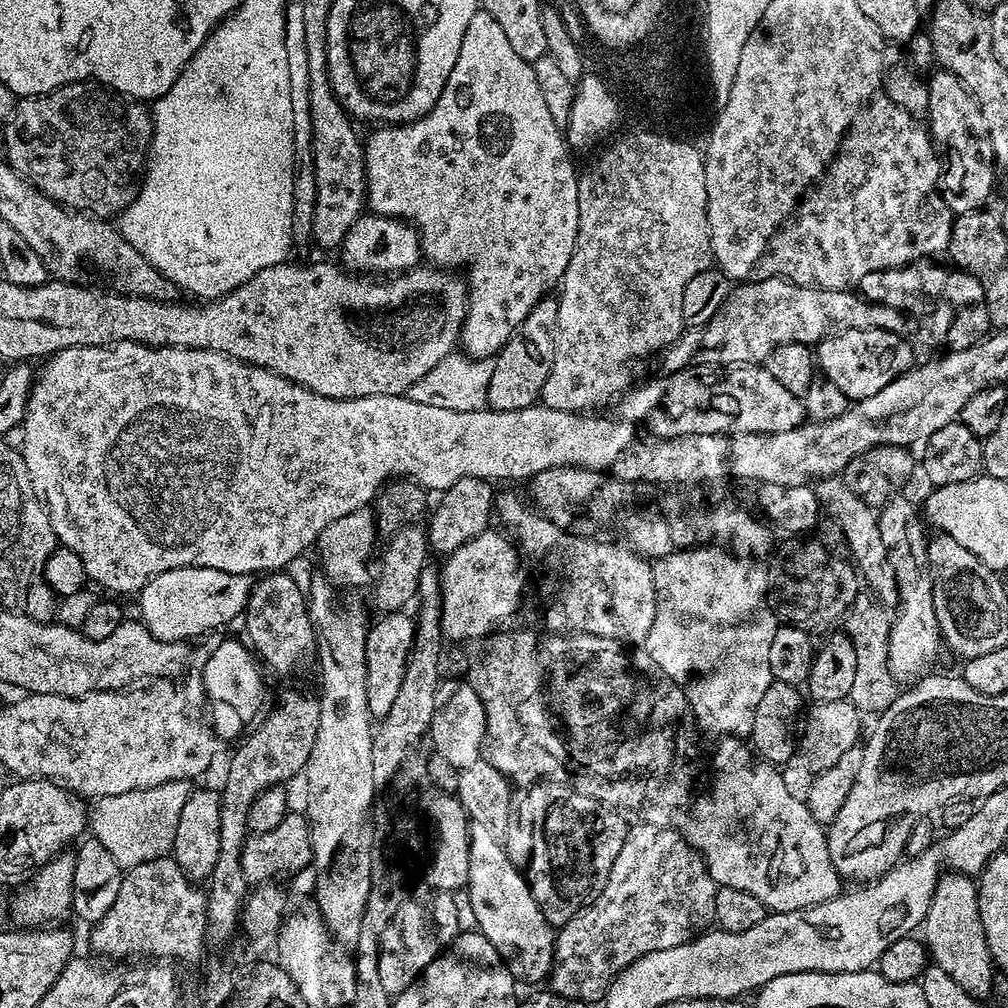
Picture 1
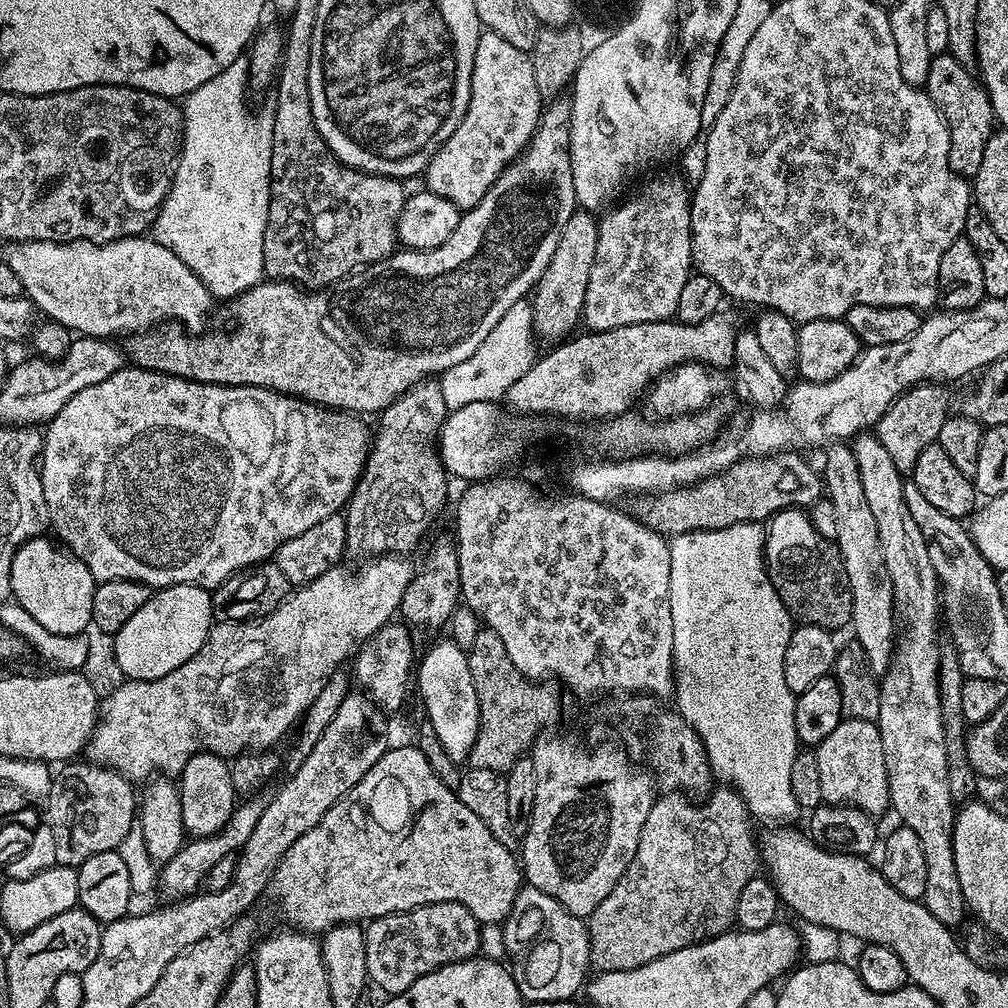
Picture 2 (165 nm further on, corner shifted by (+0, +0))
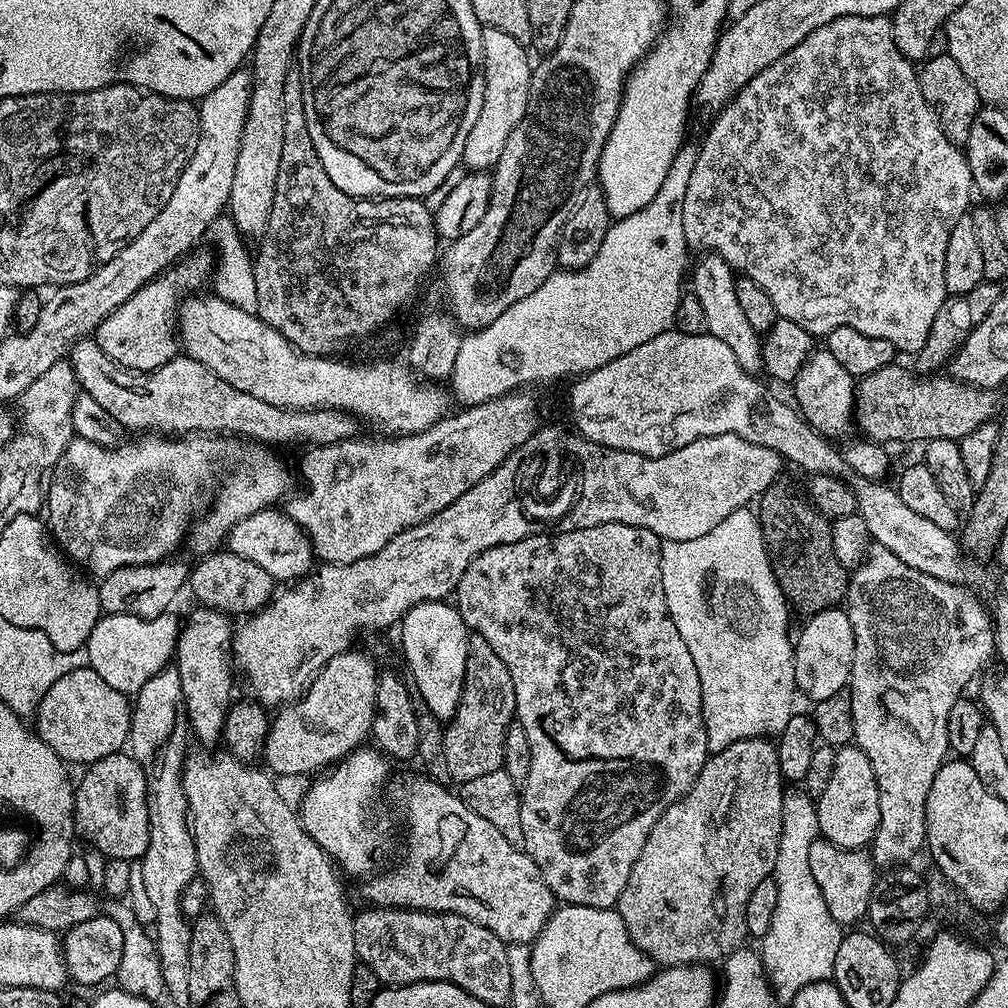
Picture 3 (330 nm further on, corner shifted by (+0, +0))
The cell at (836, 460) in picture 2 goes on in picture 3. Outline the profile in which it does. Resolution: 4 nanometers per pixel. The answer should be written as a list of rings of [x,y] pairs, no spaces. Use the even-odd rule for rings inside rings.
[[[879,546],[873,547],[865,556],[864,561],[857,568],[851,569],[848,578],[848,594],[846,597],[846,611],[850,625],[854,632],[854,660],[850,681],[850,695],[852,698],[852,713],[854,714],[854,744],[861,748],[870,760],[870,766],[874,766],[874,778],[878,782],[878,802],[880,803],[880,821],[876,837],[870,845],[870,855],[877,865],[904,866],[909,863],[911,856],[916,851],[923,849],[926,844],[926,798],[930,794],[930,782],[934,782],[934,774],[943,766],[950,749],[946,738],[946,718],[950,718],[950,709],[954,702],[958,702],[965,695],[964,687],[975,681],[985,671],[984,663],[993,659],[996,633],[994,620],[988,612],[971,596],[967,587],[950,582],[942,582],[930,574],[924,574],[922,570],[914,570],[914,566],[906,566],[898,554],[892,554],[890,550]]]

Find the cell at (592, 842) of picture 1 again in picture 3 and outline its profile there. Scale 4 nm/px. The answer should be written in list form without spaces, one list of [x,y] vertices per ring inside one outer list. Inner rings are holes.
[[[618,522],[522,538],[518,542],[488,548],[473,558],[454,593],[454,607],[460,611],[466,627],[486,638],[494,654],[506,662],[506,670],[510,670],[516,699],[515,719],[522,730],[526,730],[526,738],[530,741],[530,774],[526,774],[520,797],[523,851],[528,853],[534,866],[538,866],[552,895],[564,904],[615,908],[622,890],[626,890],[626,878],[630,878],[630,870],[634,862],[638,862],[642,846],[646,846],[650,830],[654,830],[658,818],[671,804],[692,789],[710,755],[698,666],[694,666],[694,658],[690,658],[690,650],[686,650],[686,642],[682,642],[674,618],[670,618],[666,594],[662,590],[661,543],[660,537],[650,530]]]

